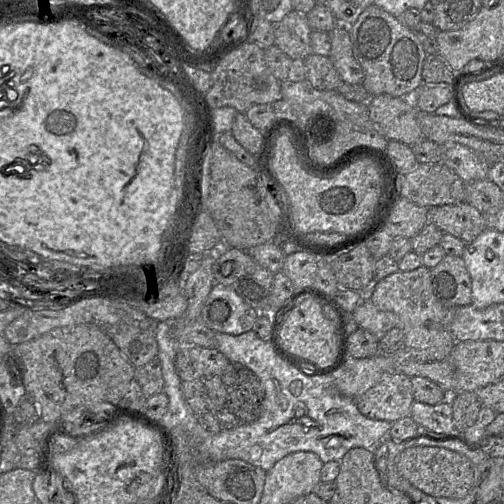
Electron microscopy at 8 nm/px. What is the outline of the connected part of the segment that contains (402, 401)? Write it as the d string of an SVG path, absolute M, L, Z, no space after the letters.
M404 374L383 376L377 384L354 400L363 416L372 420L394 423L402 418L411 416L411 407L415 402L411 378Z

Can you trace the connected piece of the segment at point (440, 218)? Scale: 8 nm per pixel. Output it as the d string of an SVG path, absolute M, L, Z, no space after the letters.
M467 202L434 206L428 209L428 219L443 233L449 233L465 244L471 243L487 229L484 214Z

